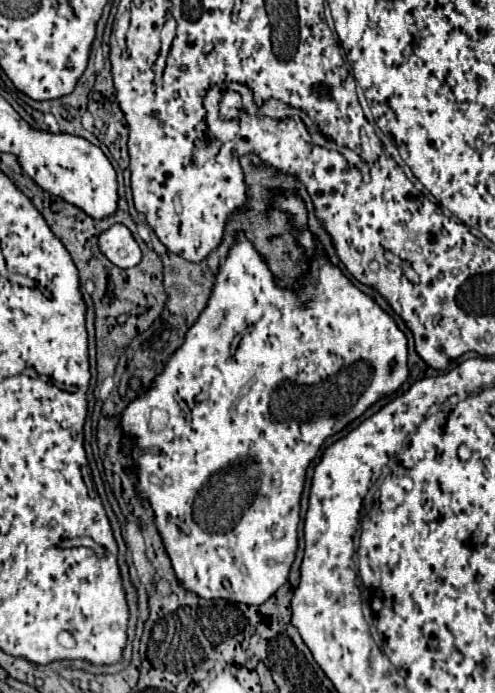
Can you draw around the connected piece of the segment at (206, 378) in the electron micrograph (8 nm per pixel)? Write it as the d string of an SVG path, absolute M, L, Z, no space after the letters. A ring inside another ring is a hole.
M286 189L286 191L280 191L278 195L272 195L272 207L290 215L292 227L298 235L298 245L304 251L308 269L302 273L300 289L292 289L292 287L280 289L266 259L254 249L252 241L246 237L244 231L236 231L234 245L230 247L226 261L220 265L210 299L208 299L204 311L200 313L200 317L196 319L196 323L186 331L184 343L170 355L164 371L154 377L150 387L142 395L132 399L120 415L122 435L126 439L134 439L134 445L136 445L130 449L132 467L134 467L134 475L136 475L136 495L140 501L148 501L154 511L154 521L156 521L158 533L164 541L166 553L170 557L174 577L180 581L180 585L186 591L192 591L202 599L228 599L228 601L248 603L248 605L262 605L288 579L288 571L290 571L290 565L292 565L296 549L298 549L296 529L298 529L298 521L300 521L300 495L304 489L306 467L316 457L320 445L326 441L326 437L342 431L350 421L360 417L380 397L392 395L408 377L408 365L406 365L408 339L406 339L406 335L398 329L394 317L390 317L370 295L362 293L336 265L332 265L326 249L316 241L316 237L308 229L308 209L306 209L304 199L298 195L298 191ZM154 407L166 409L170 413L168 427L160 433L152 433L148 429L150 409L154 409ZM284 415L316 415L316 417L312 417L312 419L294 419L292 417L290 419Z

